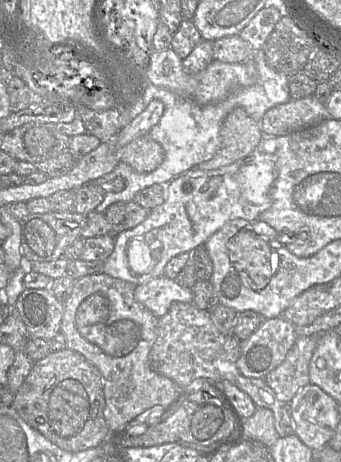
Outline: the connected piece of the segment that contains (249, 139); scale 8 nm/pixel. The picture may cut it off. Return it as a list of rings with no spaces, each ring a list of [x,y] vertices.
[[[235,108],[222,123],[220,147],[216,154],[190,170],[213,170],[246,158],[257,149],[262,139],[260,123],[243,108]]]

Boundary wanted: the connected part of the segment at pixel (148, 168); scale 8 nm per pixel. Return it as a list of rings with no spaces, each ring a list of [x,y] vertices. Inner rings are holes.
[[[149,135],[138,137],[120,150],[120,162],[128,164],[140,174],[150,173],[158,168],[164,156],[162,146]]]

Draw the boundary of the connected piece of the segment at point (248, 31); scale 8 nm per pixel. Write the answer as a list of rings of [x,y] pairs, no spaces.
[[[264,7],[240,31],[239,36],[249,43],[254,51],[262,49],[281,18],[275,7]]]

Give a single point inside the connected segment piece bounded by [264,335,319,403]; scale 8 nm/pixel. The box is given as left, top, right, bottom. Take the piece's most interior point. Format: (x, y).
(286, 379)

